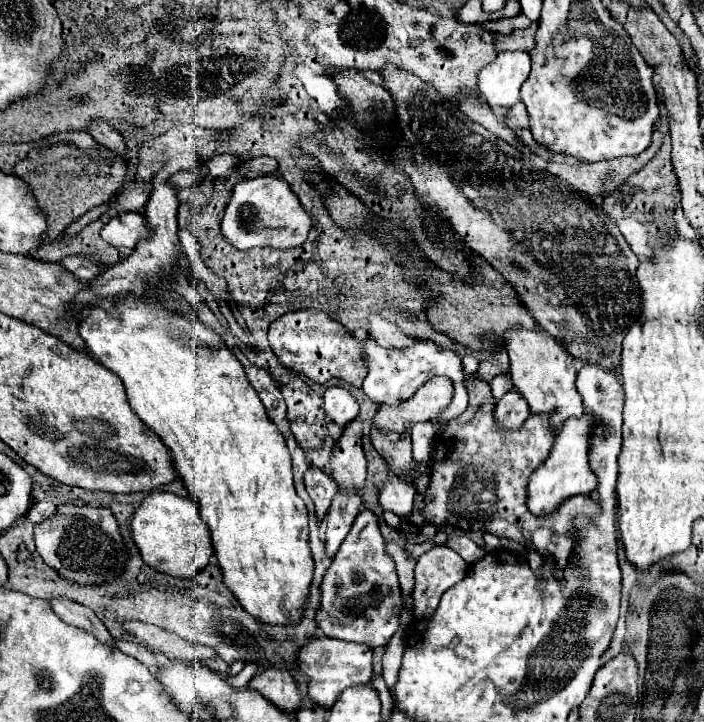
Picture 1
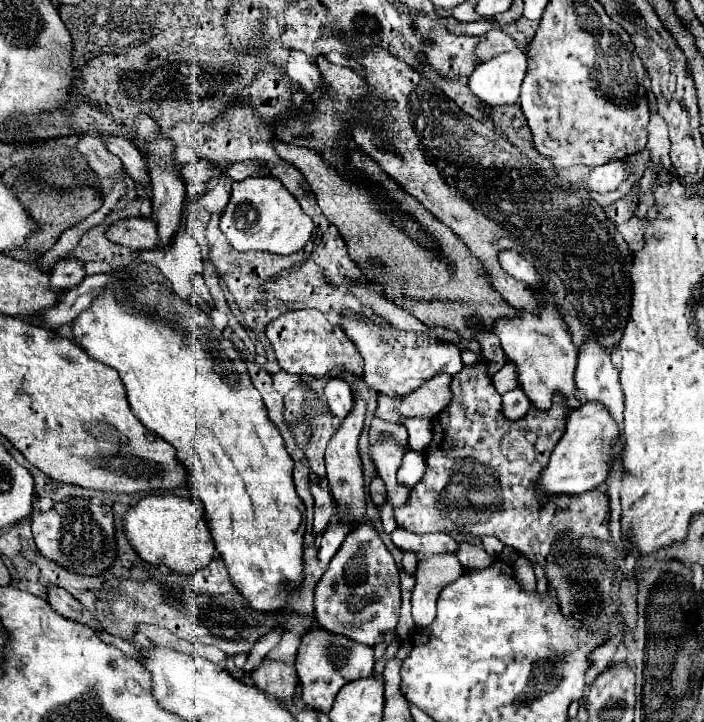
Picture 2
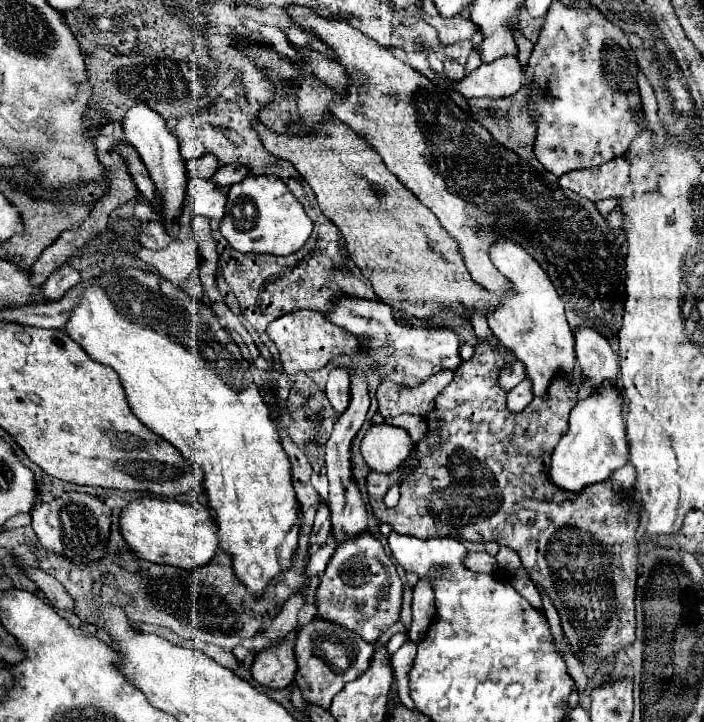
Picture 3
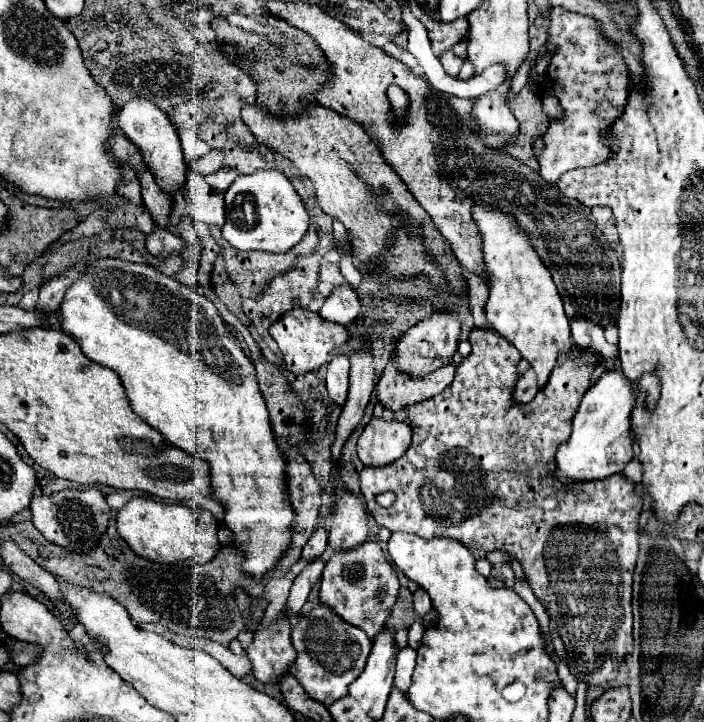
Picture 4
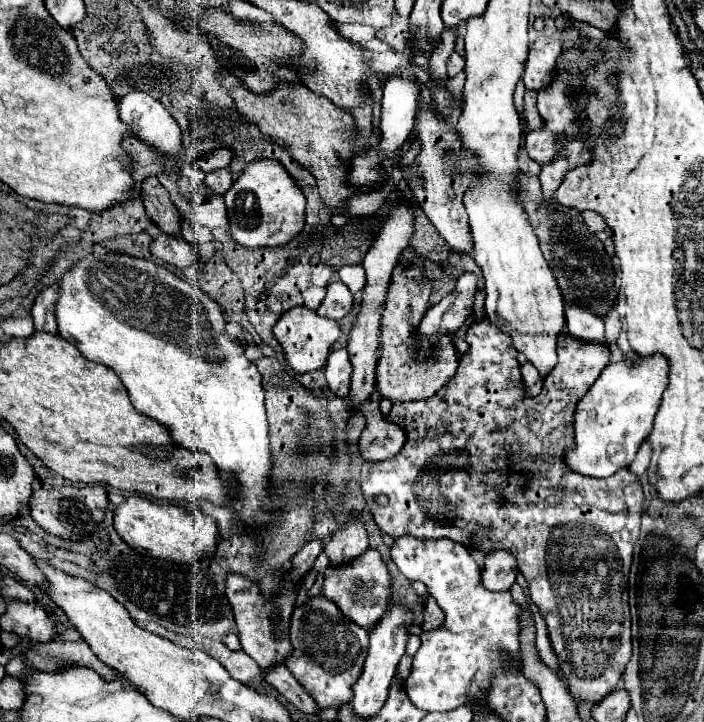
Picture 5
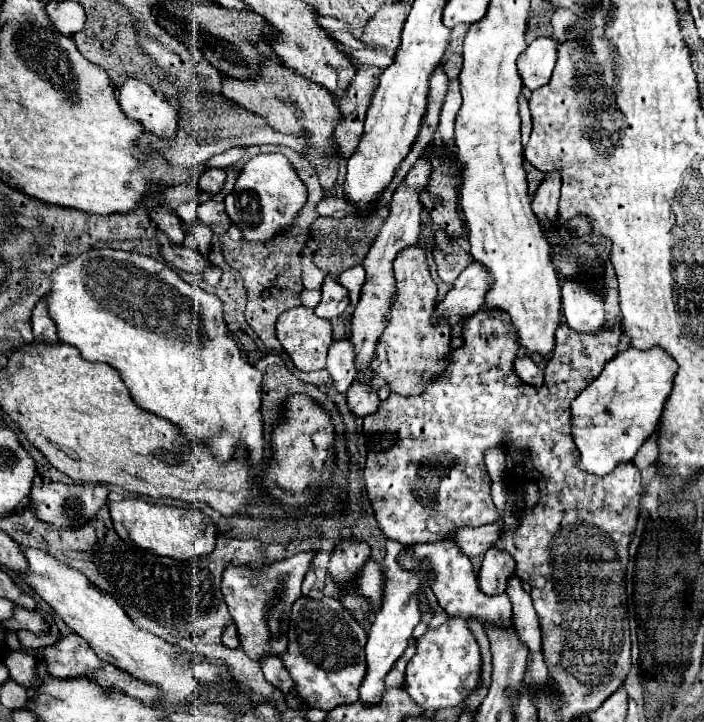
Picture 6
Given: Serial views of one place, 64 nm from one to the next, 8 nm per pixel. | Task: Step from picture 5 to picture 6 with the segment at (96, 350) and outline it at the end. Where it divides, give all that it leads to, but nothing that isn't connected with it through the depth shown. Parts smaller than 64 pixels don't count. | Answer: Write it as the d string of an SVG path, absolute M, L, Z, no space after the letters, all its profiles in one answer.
M98 248L74 256L50 274L46 302L48 314L58 328L60 342L78 348L84 360L108 362L116 368L140 408L184 428L182 432L188 440L208 444L220 460L228 460L238 442L248 446L250 458L256 460L256 464L264 458L260 416L262 374L248 362L246 352L228 332L222 318L224 304L216 294L190 286L170 266L156 258L114 248Z

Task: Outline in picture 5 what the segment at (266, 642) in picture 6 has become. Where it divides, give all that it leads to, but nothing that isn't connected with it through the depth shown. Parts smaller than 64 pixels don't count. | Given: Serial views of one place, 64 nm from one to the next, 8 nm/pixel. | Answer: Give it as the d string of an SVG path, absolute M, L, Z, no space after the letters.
M314 540L308 542L288 564L288 568L282 568L278 574L278 584L274 588L274 594L266 598L262 594L262 586L256 584L254 580L248 580L246 576L240 576L236 572L228 574L226 580L226 596L230 602L230 608L234 612L234 620L238 626L238 638L242 644L242 650L262 668L262 674L278 662L284 662L284 658L292 652L292 644L288 638L288 628L290 628L290 616L296 604L296 580L304 576L304 572L310 572L316 556L322 552L322 542Z

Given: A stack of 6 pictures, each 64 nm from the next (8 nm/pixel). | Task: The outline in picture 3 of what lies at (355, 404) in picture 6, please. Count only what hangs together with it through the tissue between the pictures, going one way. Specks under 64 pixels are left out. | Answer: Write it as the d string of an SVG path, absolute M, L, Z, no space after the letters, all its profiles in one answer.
M372 424L362 442L360 452L364 462L376 472L394 472L412 450L410 432L392 424Z

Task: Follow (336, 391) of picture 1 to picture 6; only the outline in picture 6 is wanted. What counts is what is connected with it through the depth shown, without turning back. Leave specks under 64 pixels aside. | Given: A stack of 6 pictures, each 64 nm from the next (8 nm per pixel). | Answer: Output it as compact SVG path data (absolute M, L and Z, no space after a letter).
M348 338L334 340L328 350L328 366L338 392L346 392L356 378L356 354L352 352L352 342Z

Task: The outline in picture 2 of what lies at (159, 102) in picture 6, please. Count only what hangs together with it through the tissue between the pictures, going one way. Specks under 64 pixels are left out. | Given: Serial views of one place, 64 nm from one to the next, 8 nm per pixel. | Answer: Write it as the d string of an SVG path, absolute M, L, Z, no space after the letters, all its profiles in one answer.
M140 112L134 118L134 140L138 140L138 148L148 164L148 170L150 170L150 180L152 180L152 216L150 218L158 224L162 246L168 246L178 230L182 206L184 206L184 198L186 198L184 180L180 178L180 168L172 162L174 144L170 138L162 136L156 120L152 120L152 116L148 116L144 112Z

